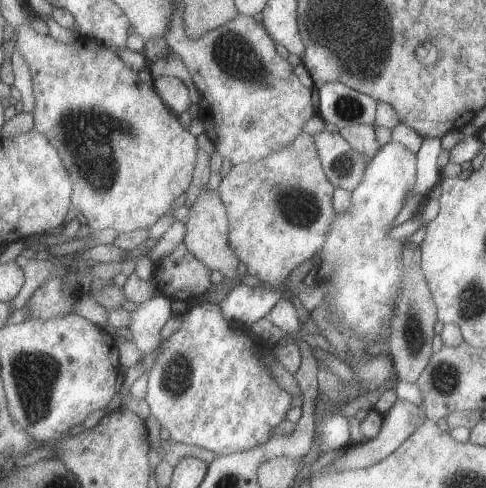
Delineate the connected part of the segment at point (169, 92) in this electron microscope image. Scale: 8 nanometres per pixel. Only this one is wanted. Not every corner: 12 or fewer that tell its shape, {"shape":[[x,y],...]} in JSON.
{"shape":[[158,76],[154,87],[177,116],[191,106],[178,77]]}

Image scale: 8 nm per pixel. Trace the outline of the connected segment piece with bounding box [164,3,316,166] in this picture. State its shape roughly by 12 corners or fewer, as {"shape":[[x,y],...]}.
{"shape":[[239,14],[164,38],[198,88],[198,117],[236,166],[288,148],[312,89],[263,23]]}

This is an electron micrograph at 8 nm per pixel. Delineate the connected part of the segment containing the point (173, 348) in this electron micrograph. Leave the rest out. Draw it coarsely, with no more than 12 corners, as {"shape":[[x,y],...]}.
{"shape":[[216,303],[158,347],[144,398],[172,440],[256,448],[291,394]]}

